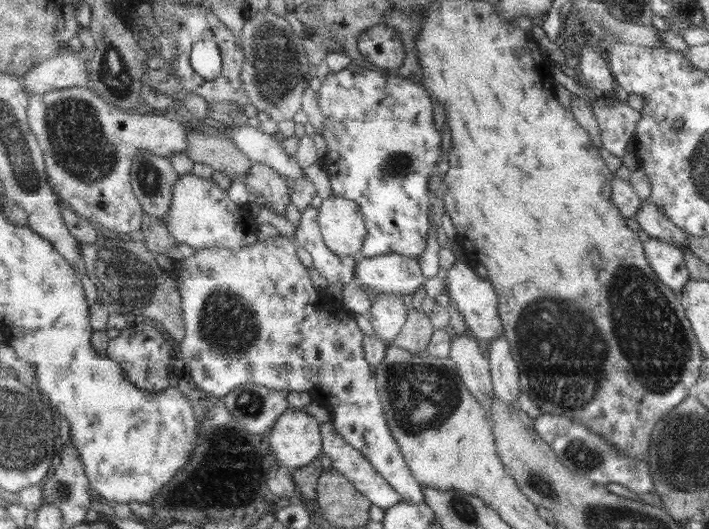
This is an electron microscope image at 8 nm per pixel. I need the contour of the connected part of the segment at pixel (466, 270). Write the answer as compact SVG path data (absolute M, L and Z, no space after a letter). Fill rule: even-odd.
M456 260L448 270L446 290L450 302L464 318L471 336L477 340L487 340L488 344L491 344L504 333L503 321L499 312L499 298L493 283L489 279L483 280L473 268L467 266L466 261Z

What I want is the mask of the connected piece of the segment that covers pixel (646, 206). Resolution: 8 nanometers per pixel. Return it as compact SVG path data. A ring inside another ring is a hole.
M643 201L634 216L634 227L646 232L649 237L658 238L674 244L679 250L686 248L686 233L677 228L653 203Z

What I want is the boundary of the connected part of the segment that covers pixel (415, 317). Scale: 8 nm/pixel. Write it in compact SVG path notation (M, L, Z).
M409 306L406 325L393 345L415 354L423 353L432 341L434 329L430 314L427 315L421 309Z

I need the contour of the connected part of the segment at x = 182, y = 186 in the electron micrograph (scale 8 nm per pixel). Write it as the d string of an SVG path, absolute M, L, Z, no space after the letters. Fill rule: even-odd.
M192 172L178 175L173 193L171 208L164 221L180 243L196 250L209 247L240 249L259 242L255 215L247 207L235 204L212 179L201 178Z

